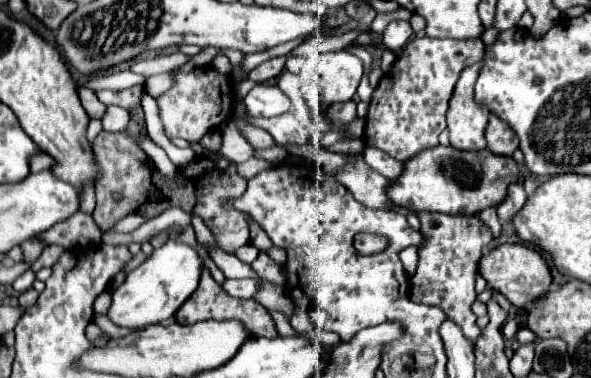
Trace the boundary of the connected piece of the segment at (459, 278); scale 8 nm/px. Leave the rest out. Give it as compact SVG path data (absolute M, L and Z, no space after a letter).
M418 213L422 223L424 243L418 249L418 269L410 283L410 299L414 303L442 307L444 313L476 343L482 329L476 325L476 315L470 311L476 301L474 275L478 271L478 261L482 259L482 249L492 241L490 231L482 221L462 215L444 215L444 213Z

